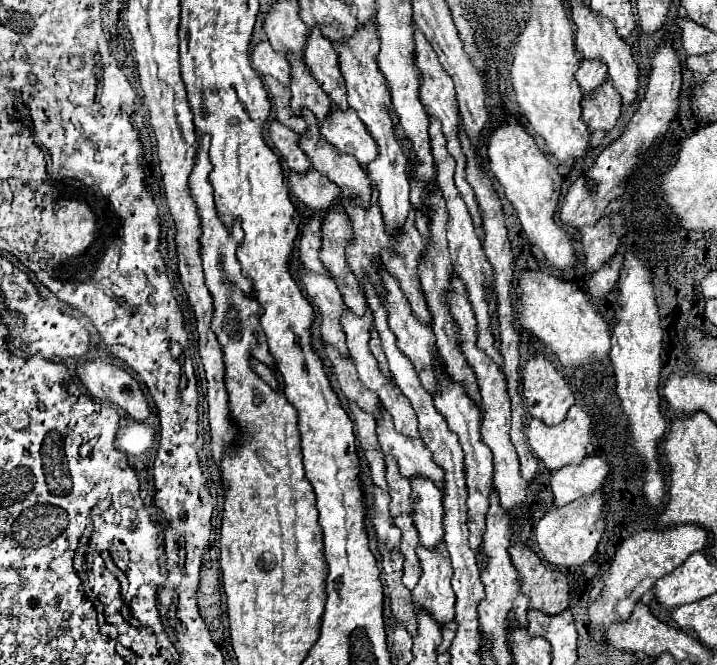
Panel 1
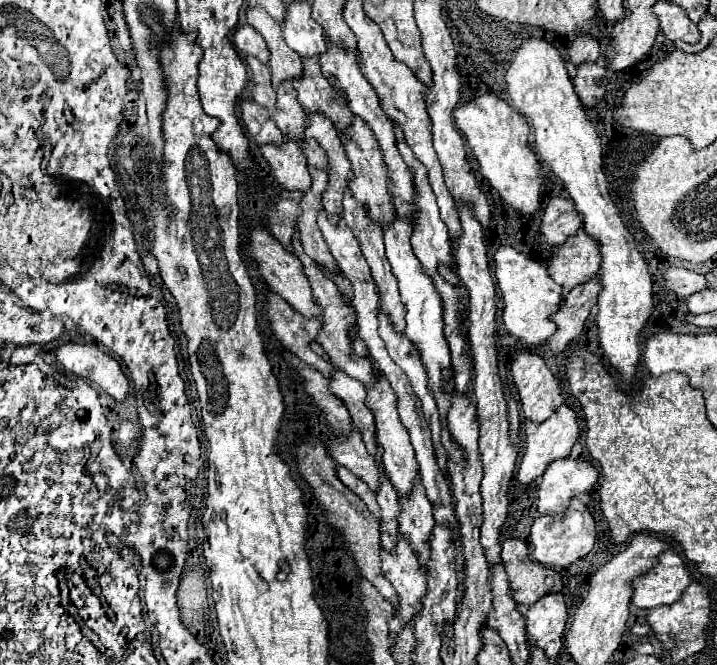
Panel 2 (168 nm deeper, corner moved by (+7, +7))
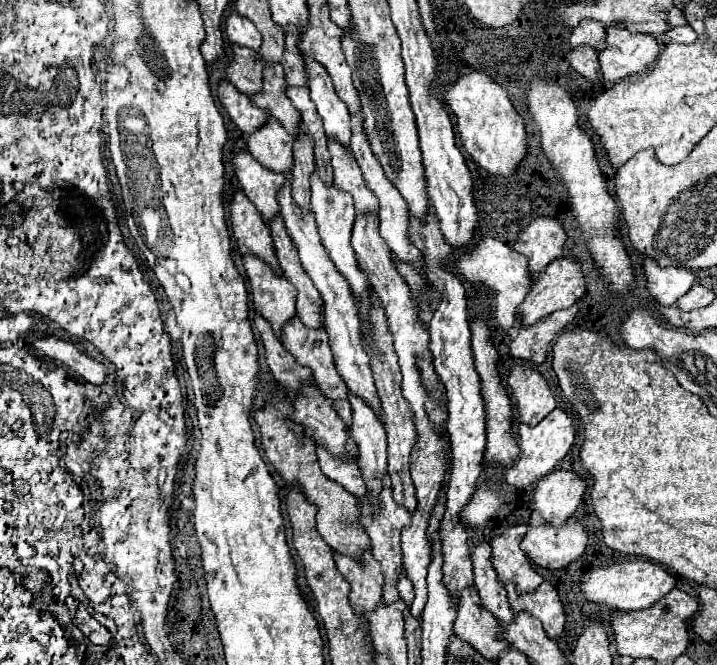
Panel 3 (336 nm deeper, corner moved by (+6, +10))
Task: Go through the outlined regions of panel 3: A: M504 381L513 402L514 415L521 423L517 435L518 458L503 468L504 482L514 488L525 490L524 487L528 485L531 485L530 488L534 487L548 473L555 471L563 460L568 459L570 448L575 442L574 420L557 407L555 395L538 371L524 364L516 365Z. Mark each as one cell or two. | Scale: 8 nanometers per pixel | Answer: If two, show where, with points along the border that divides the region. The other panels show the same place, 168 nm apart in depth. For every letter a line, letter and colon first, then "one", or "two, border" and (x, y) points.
A: two, border (557, 407), (533, 426), (521, 424)

